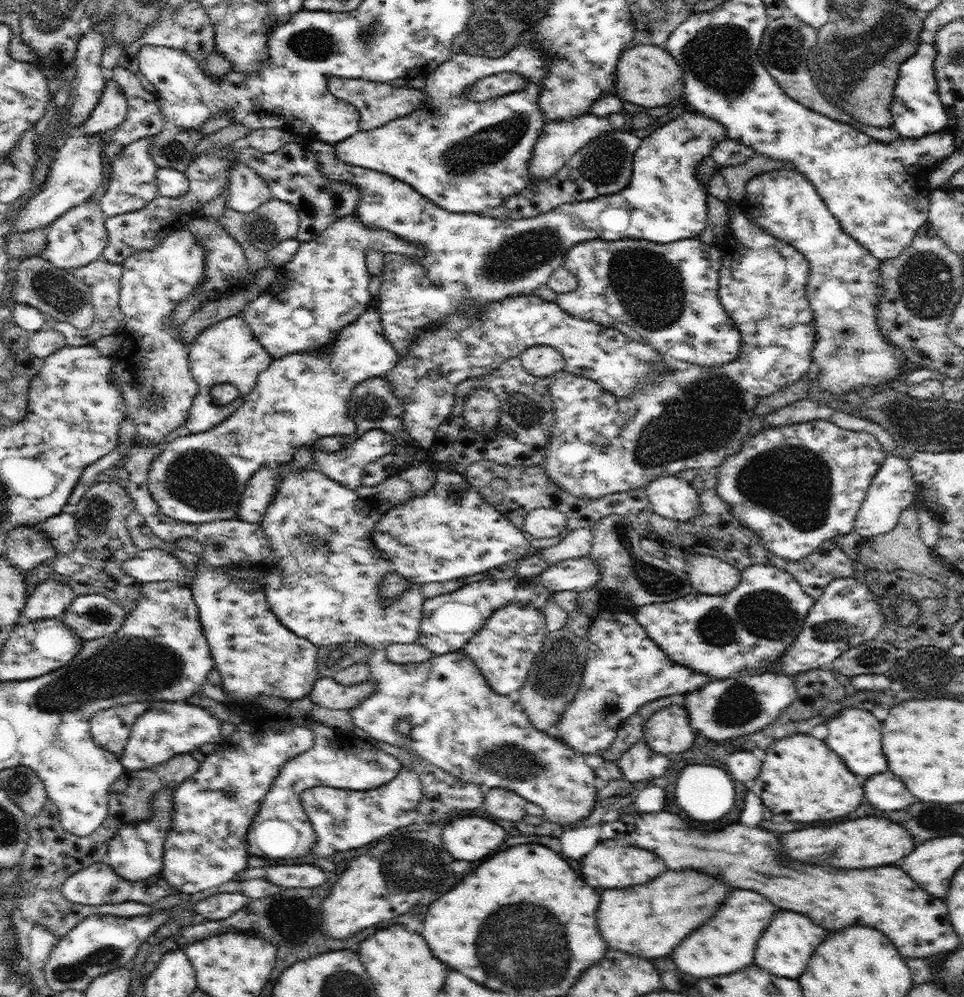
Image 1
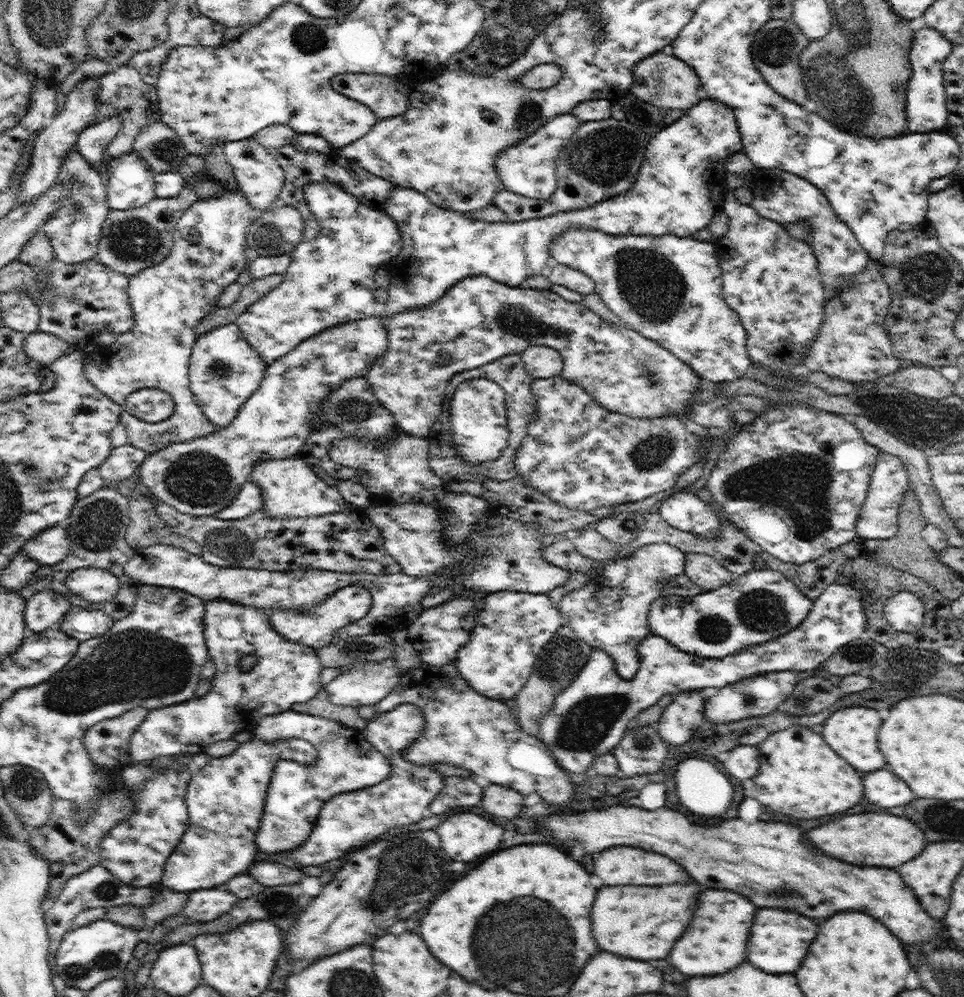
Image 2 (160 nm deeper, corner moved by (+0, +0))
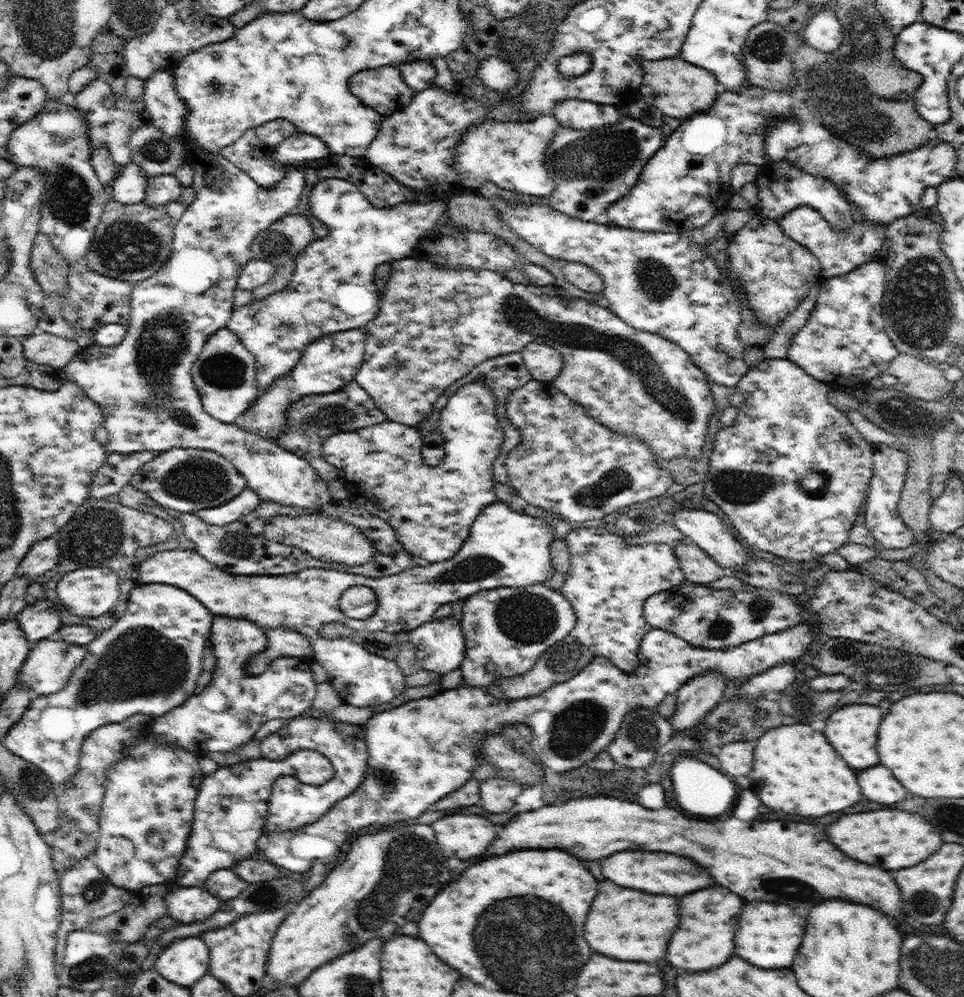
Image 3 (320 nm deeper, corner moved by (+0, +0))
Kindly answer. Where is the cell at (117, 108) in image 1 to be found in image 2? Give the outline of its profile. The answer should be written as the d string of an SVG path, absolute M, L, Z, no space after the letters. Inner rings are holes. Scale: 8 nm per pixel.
M109 116L99 122L90 123L79 134L75 144L79 153L90 164L102 165L108 145L118 134L122 121L120 116Z

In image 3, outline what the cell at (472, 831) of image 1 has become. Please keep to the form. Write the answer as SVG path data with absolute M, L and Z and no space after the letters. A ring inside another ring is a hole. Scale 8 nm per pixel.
M452 814L432 824L436 832L436 842L446 858L474 858L486 852L494 842L494 824L476 814Z

